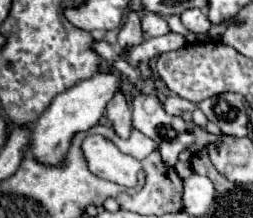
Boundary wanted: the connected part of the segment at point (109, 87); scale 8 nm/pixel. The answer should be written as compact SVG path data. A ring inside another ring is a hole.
M100 70L96 72L92 78L78 82L74 88L58 94L52 104L48 106L48 110L38 118L36 126L32 128L32 156L40 162L48 162L48 164L60 164L70 140L76 132L88 130L94 124L100 122L102 114L104 114L104 106L114 98L114 92L122 88L122 78L116 70Z

